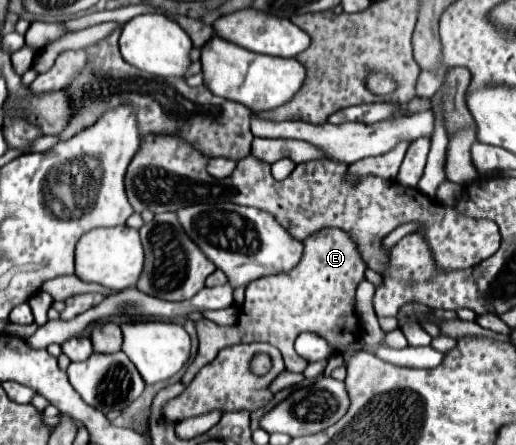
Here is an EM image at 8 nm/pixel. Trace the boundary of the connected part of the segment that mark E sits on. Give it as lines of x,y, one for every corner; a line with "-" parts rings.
323,228
307,236
303,246
305,250
301,262
295,268
289,272
263,276
247,286
247,298
235,326
217,326
205,318
197,322
199,352
193,364
189,364
181,380
183,384
189,384
193,376
207,362
211,362
221,348
231,344
269,342
281,350
287,370
303,372
307,360
303,360
293,348
293,342
301,332
313,330
315,334
327,338
335,352
341,352
345,344
359,336
359,318
355,312
351,312
351,300
355,300
355,288
365,278
367,266
363,264
355,242
339,228

